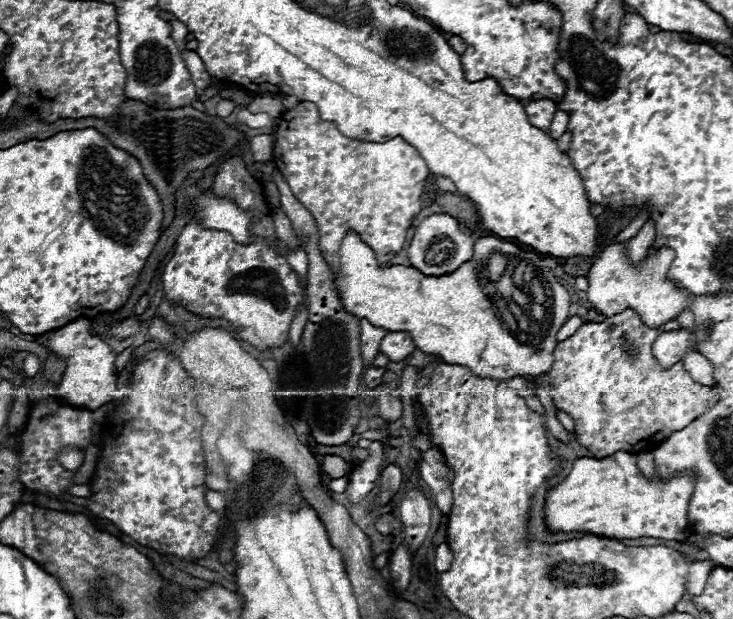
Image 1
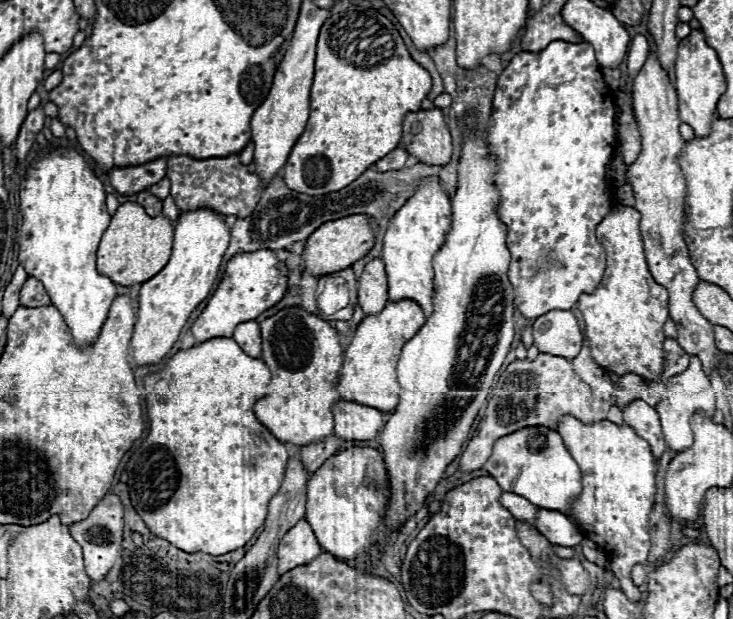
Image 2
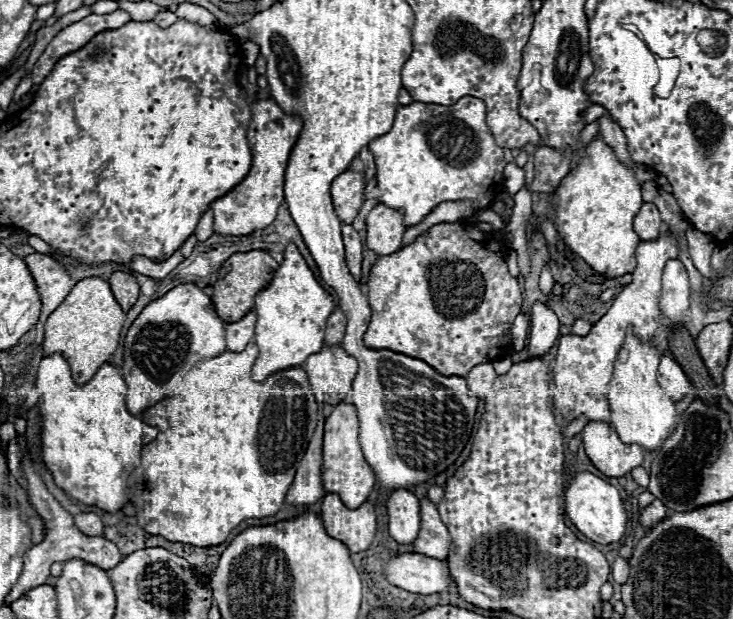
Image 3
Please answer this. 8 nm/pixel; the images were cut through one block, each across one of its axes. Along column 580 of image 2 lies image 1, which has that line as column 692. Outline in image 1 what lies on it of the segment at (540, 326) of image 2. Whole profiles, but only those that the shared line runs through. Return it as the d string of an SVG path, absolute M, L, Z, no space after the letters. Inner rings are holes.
M688 330L660 332L652 344L652 354L662 368L672 368L680 362L688 348L696 348L696 336Z

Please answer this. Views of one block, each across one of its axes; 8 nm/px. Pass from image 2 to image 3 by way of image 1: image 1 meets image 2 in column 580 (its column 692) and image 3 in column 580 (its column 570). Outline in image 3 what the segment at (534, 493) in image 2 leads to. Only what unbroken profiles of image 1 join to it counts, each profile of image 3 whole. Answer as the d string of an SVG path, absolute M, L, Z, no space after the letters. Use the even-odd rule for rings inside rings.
M574 470L570 474L570 480L568 480L568 486L564 492L564 506L566 506L566 514L572 520L572 524L584 536L588 536L590 540L594 540L598 544L618 542L626 530L628 516L626 516L620 492L612 484L600 480L598 476L590 474L586 470Z

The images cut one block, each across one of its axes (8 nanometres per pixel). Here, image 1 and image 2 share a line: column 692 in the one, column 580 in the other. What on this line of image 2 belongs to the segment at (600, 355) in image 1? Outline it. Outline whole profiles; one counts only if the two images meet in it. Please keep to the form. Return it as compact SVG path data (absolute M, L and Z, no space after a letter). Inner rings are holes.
M538 354L536 360L516 360L512 362L498 378L498 392L490 398L486 416L478 426L476 438L472 438L466 450L460 456L460 472L474 472L480 470L492 454L492 444L496 438L504 434L512 434L526 426L548 426L556 430L558 420L564 414L578 418L580 422L598 422L606 418L606 410L598 408L596 394L572 372L572 364L566 358Z

